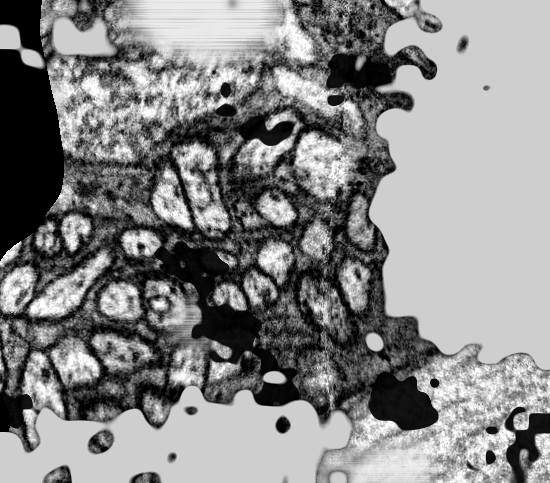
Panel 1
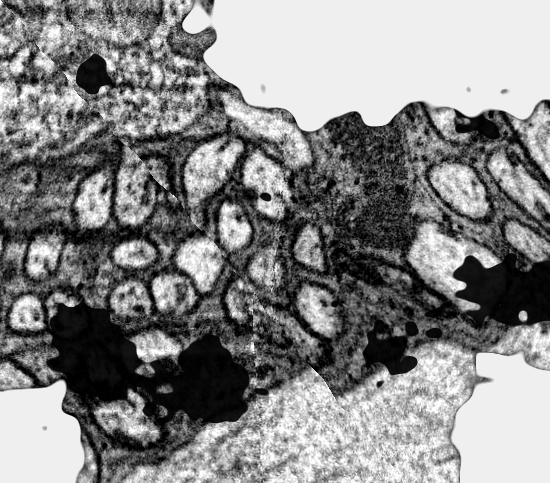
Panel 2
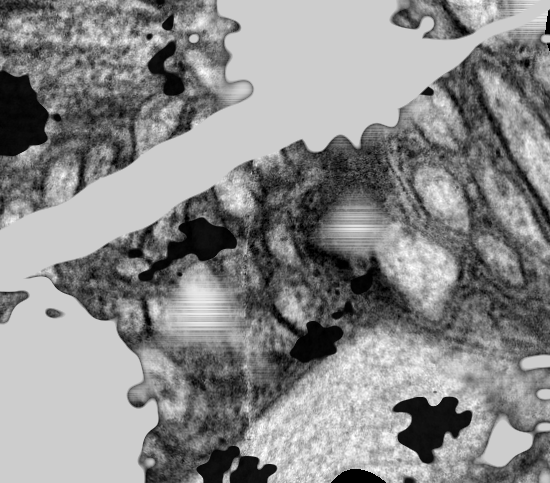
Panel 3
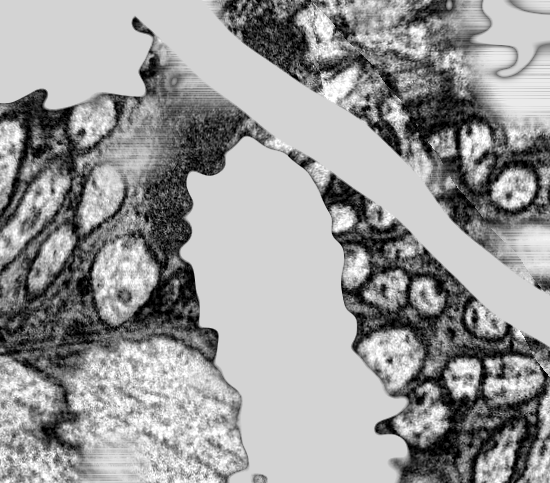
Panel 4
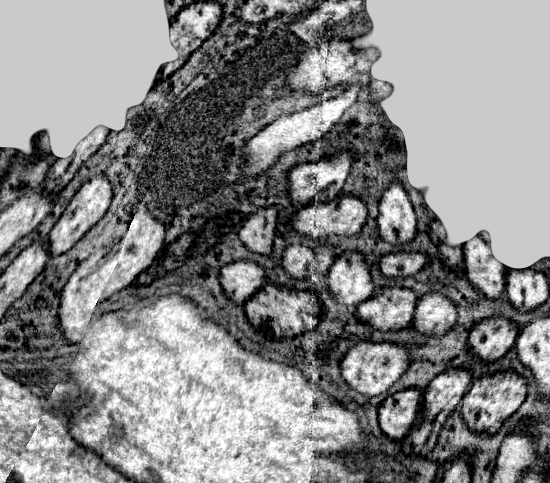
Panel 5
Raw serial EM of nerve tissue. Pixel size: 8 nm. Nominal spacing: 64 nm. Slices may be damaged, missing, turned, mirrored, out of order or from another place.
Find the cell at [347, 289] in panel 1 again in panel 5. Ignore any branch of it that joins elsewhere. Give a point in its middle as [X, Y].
[239, 280]

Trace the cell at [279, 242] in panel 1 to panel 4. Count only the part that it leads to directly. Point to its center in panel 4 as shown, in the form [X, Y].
[351, 263]

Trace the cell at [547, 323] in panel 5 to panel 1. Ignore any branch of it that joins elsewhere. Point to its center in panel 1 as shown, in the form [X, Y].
[120, 305]

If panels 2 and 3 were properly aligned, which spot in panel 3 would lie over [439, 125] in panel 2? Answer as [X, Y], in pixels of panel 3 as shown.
[413, 116]

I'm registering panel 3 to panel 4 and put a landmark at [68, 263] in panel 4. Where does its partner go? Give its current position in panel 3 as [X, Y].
[487, 276]

